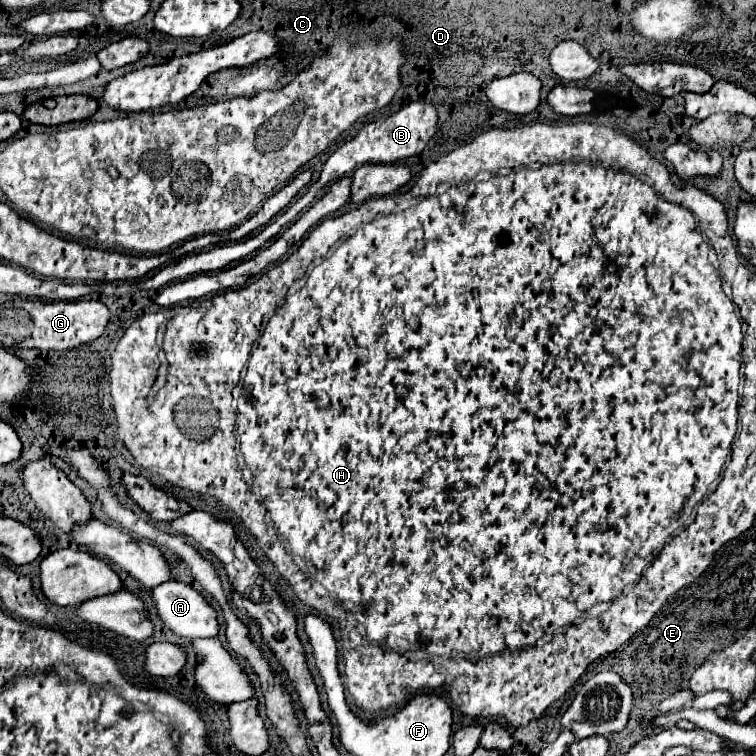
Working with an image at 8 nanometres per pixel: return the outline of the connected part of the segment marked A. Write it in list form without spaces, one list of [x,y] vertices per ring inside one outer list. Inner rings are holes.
[[[166,581],[164,585],[152,587],[152,599],[158,611],[158,617],[162,623],[174,631],[180,637],[188,639],[198,639],[198,637],[216,637],[218,633],[218,621],[216,621],[216,611],[206,603],[206,599],[192,589],[190,585],[184,585],[180,581]]]

